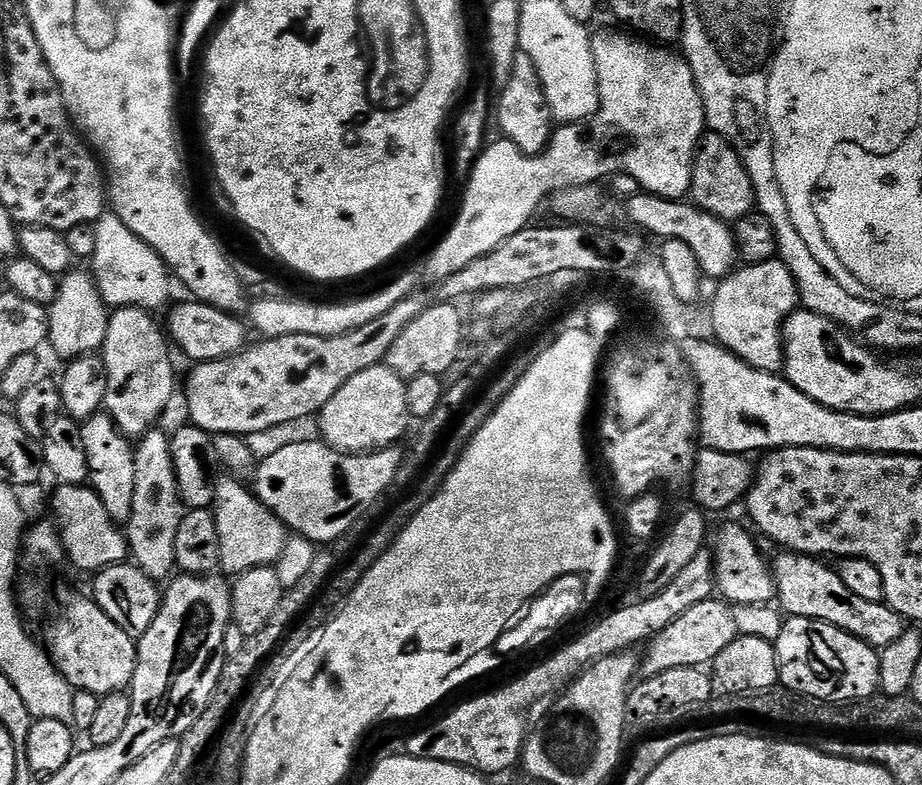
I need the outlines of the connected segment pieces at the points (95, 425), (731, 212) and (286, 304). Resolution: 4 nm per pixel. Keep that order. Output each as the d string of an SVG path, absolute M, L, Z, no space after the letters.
M101 410L80 424L82 443L86 445L86 462L90 487L102 498L102 506L106 506L106 514L110 514L112 523L127 525L130 514L134 510L134 470L136 469L136 453L129 437L120 431L120 427Z
M711 130L705 131L696 148L696 156L692 160L691 203L697 208L714 214L719 220L735 222L741 220L747 212L753 211L756 204L756 191L752 185L746 166L740 156L726 138Z
M404 276L390 285L386 290L368 298L348 304L314 304L285 298L283 300L257 300L251 303L250 318L255 328L265 339L284 337L290 334L312 334L315 337L340 337L374 322L386 314L387 310L396 306L402 298L415 293L416 280L412 276Z

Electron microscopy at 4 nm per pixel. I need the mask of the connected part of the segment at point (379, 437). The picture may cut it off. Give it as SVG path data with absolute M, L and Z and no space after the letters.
M377 366L354 374L324 409L318 414L323 443L339 452L379 452L381 448L393 447L404 436L410 425L408 407L406 406L405 380L387 366Z

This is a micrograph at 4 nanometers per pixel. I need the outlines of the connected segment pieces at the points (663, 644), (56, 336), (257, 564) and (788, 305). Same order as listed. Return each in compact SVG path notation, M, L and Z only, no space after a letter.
M713 598L698 602L698 606L690 606L690 610L682 614L682 618L674 618L674 622L666 626L666 630L651 637L644 660L642 656L643 675L662 674L678 666L704 668L711 665L718 658L718 654L722 654L722 650L726 650L726 646L736 640L737 635L733 609L723 599Z
M73 270L59 277L56 297L48 308L47 343L61 356L61 361L99 353L104 346L110 308L100 296L91 271Z
M222 478L216 483L214 515L220 543L220 568L232 578L246 570L275 565L290 537L289 529L257 500L255 491L248 489L247 492L236 480Z
M777 258L761 264L744 264L715 288L710 310L715 342L751 367L779 373L784 367L784 319L798 308L796 282L784 261Z

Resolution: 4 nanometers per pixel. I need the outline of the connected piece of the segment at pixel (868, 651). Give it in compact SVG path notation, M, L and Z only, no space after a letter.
M788 616L774 643L780 684L795 692L797 696L813 701L829 700L832 696L865 700L877 695L880 687L879 651L846 634L841 628L814 618Z

